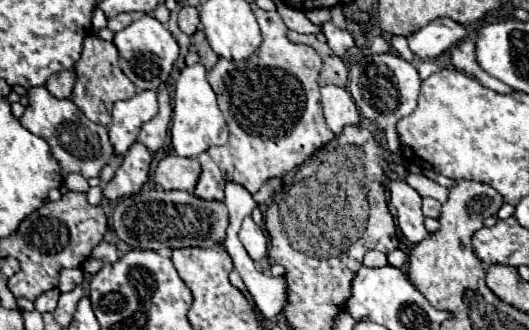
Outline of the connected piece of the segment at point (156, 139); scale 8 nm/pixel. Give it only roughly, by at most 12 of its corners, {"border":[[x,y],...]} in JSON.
{"border":[[166,88],[158,90],[158,114],[144,124],[138,142],[152,154],[168,134],[172,102]]}

